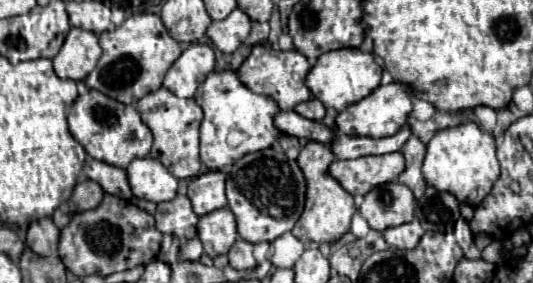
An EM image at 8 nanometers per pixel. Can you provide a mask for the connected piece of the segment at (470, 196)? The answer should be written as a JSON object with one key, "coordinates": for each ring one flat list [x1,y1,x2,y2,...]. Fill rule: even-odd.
{"coordinates":[[464,122,454,128,444,128,434,134,428,142,428,152,422,166,424,178,436,190,446,190,454,194,460,202,472,206,480,204,490,192,492,184,500,176,500,164,496,158,496,140,492,134,484,132,474,122]]}

